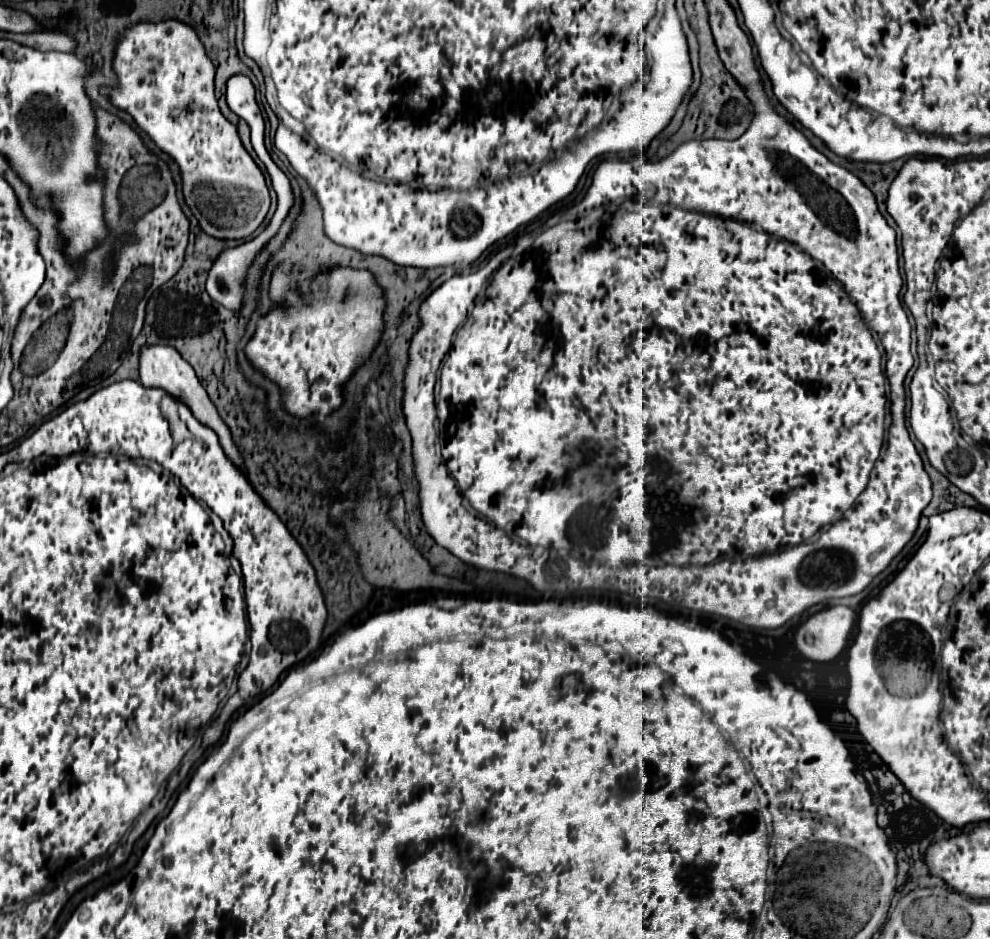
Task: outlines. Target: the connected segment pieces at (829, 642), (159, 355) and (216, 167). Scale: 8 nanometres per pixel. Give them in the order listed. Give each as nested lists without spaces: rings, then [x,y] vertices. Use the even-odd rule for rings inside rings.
[[[842,605],[828,607],[800,625],[794,643],[804,657],[816,663],[828,663],[846,649],[854,621],[856,613],[852,609]]]
[[[156,345],[156,347],[142,347],[142,353],[140,353],[140,383],[144,387],[158,387],[158,389],[164,389],[166,393],[170,393],[172,397],[176,397],[180,403],[184,403],[192,415],[206,427],[210,427],[218,439],[220,439],[220,445],[226,453],[226,457],[246,475],[246,469],[244,469],[244,459],[236,447],[236,443],[232,441],[232,433],[230,433],[230,427],[222,421],[222,417],[218,415],[218,409],[216,405],[208,399],[208,393],[206,389],[200,385],[194,369],[190,363],[186,363],[182,359],[182,355],[174,349],[174,347],[168,347],[168,345]]]
[[[180,21],[138,23],[136,27],[124,31],[122,39],[120,39],[118,45],[116,45],[114,73],[118,75],[120,85],[114,87],[114,89],[102,89],[102,93],[108,95],[116,107],[126,109],[126,111],[134,117],[136,125],[138,125],[142,131],[146,131],[146,133],[150,135],[150,139],[152,139],[162,151],[166,151],[168,155],[172,155],[172,157],[176,159],[176,163],[178,163],[180,169],[182,169],[182,181],[184,181],[184,189],[182,189],[182,191],[184,191],[184,199],[186,199],[188,207],[192,209],[194,217],[200,221],[202,229],[204,229],[208,235],[216,237],[216,239],[246,239],[248,235],[252,235],[252,233],[262,225],[262,221],[266,219],[266,213],[268,213],[268,209],[270,209],[270,191],[268,191],[264,173],[258,169],[258,165],[254,163],[254,159],[252,159],[252,157],[248,155],[248,151],[244,149],[244,145],[242,145],[242,141],[240,141],[240,137],[238,137],[236,127],[234,127],[230,121],[226,121],[224,115],[222,115],[220,109],[218,109],[218,101],[216,101],[216,97],[214,97],[214,65],[208,61],[208,55],[206,55],[204,47],[202,47],[198,35],[194,33],[194,29],[192,29],[190,25],[180,23]]]

